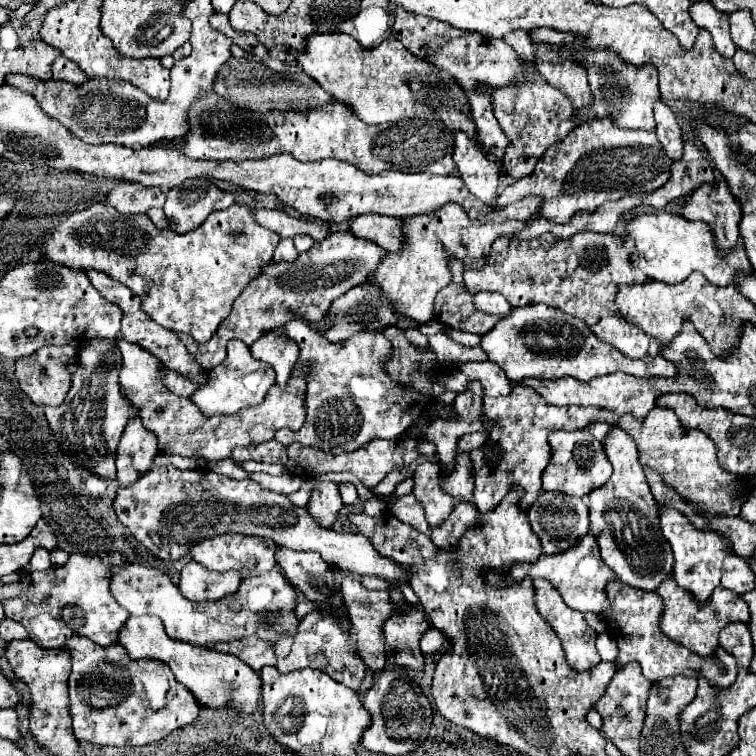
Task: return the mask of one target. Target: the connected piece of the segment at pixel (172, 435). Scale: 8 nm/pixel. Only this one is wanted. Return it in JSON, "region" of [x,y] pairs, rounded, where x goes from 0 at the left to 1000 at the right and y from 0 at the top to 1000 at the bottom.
{"region":[[[156,450],[153,458],[161,468],[159,508],[164,513],[164,521],[183,540],[190,566],[206,574],[214,601],[235,601],[235,603],[265,606],[272,611],[288,611],[288,608],[304,606],[307,595],[315,590],[333,590],[333,587],[354,585],[362,579],[362,574],[370,566],[394,569],[403,558],[405,504],[399,500],[407,496],[407,481],[386,492],[386,500],[378,516],[360,511],[347,534],[323,540],[307,550],[299,550],[299,548],[296,550],[270,550],[267,545],[262,545],[259,534],[254,534],[251,526],[238,526],[228,519],[220,519],[220,513],[209,505],[209,487],[214,481],[212,476],[206,476],[206,471],[201,471],[196,463],[169,450]]]}

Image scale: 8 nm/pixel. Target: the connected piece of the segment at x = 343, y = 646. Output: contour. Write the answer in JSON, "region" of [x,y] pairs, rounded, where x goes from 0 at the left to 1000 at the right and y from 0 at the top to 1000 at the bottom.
{"region":[[[415,807],[399,817],[392,847],[386,852],[386,862],[374,874],[370,873],[365,878],[365,884],[373,892],[407,884],[407,881],[429,886],[437,897],[447,899],[450,905],[455,905],[471,915],[476,913],[479,899],[484,897],[484,886],[487,886],[484,878],[476,873],[476,868],[468,862],[468,854],[463,852],[463,844],[458,841],[455,831],[450,828],[450,820],[444,820],[442,812],[423,810],[423,807]]]}

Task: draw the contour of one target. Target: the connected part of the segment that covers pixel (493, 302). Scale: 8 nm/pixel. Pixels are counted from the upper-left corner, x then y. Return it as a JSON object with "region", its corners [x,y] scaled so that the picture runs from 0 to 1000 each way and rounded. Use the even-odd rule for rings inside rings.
{"region":[[[635,386],[627,392],[627,405],[638,413],[646,415],[661,415],[661,418],[672,418],[677,405],[672,402],[672,397],[667,397],[667,392],[653,389],[653,386]]]}

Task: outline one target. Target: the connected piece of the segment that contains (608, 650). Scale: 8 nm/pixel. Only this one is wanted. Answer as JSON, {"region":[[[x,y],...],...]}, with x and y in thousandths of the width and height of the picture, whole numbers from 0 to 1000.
{"region":[[[804,836],[791,839],[788,857],[791,857],[791,865],[796,868],[799,876],[815,876],[815,870],[817,870],[817,862],[815,862],[815,847],[810,847],[810,841],[807,841]]]}

